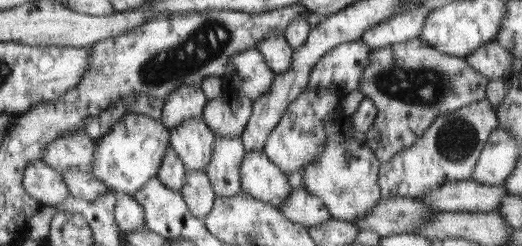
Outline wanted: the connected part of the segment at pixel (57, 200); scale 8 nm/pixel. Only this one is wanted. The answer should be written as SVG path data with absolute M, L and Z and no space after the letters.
M41 159L31 161L25 167L23 185L31 198L35 198L42 206L64 207L71 195L62 175Z

